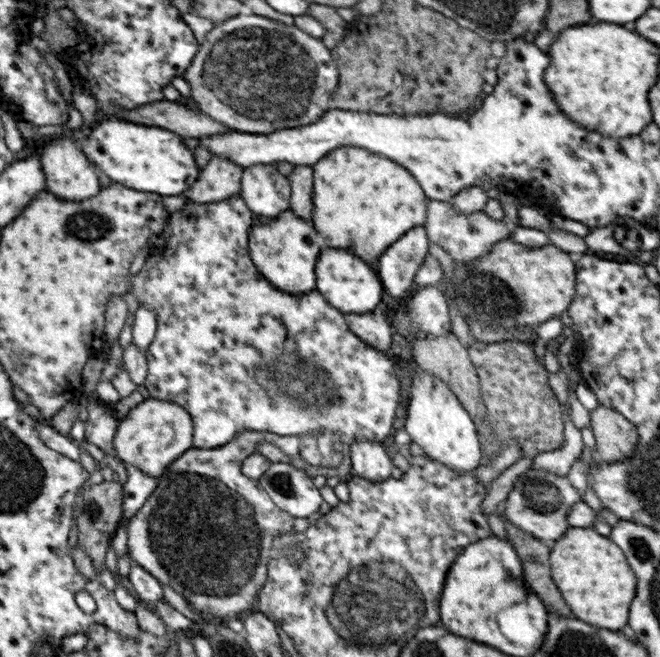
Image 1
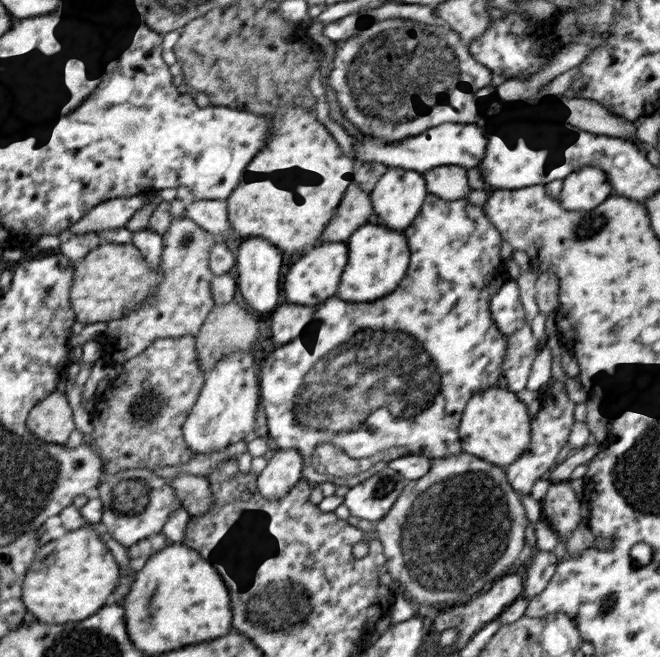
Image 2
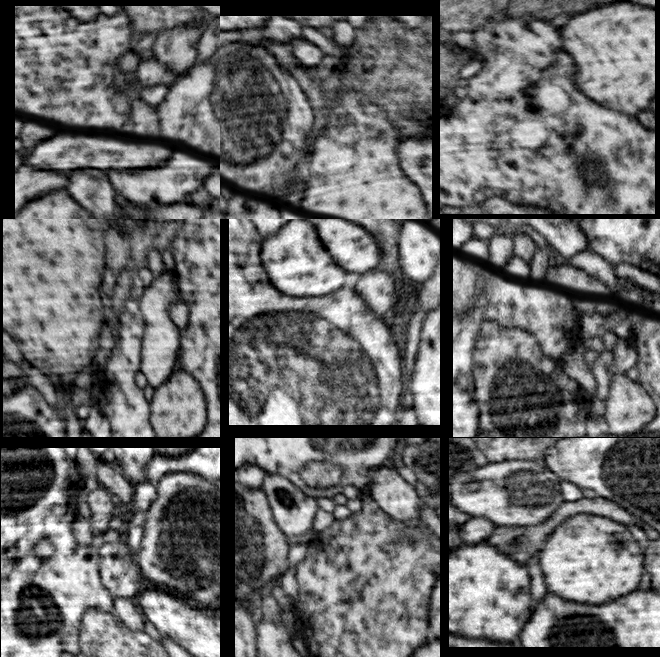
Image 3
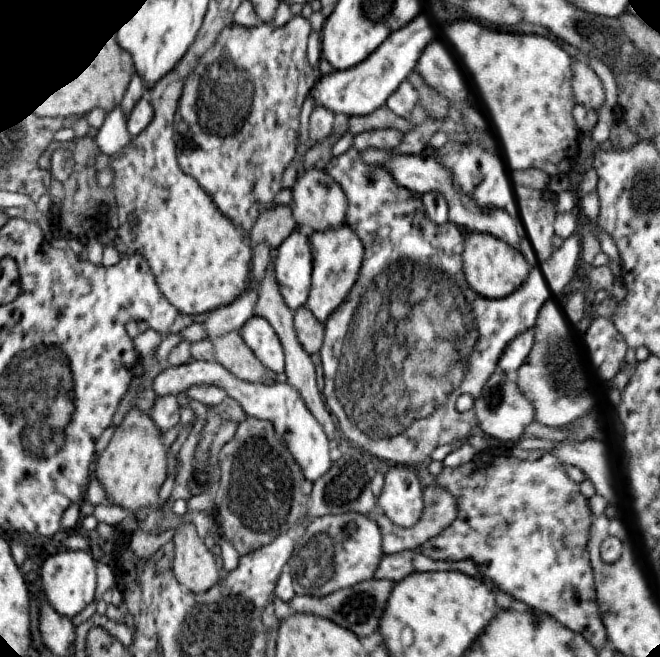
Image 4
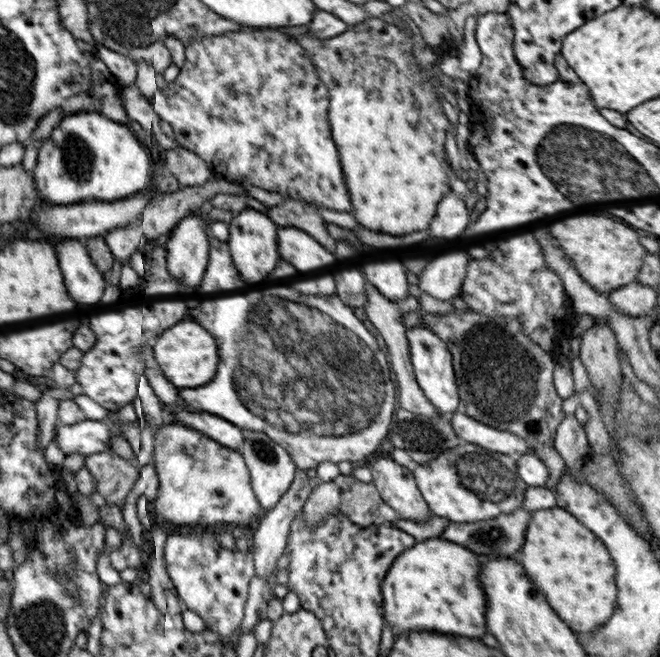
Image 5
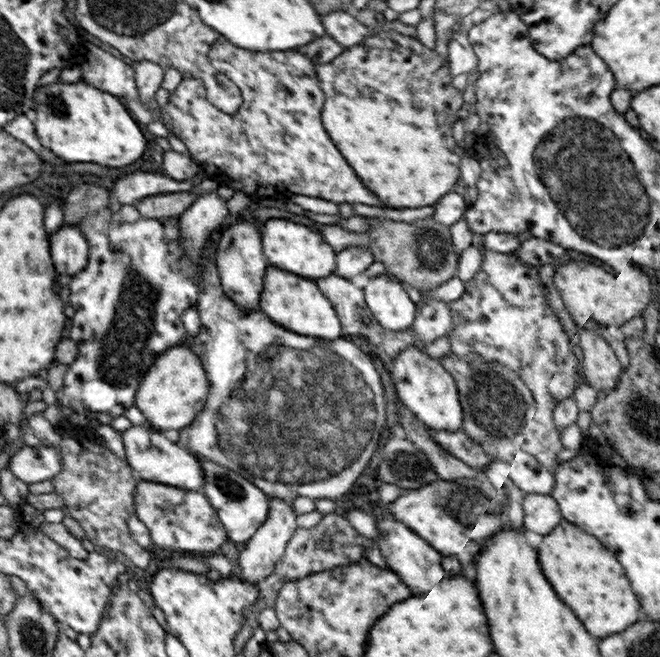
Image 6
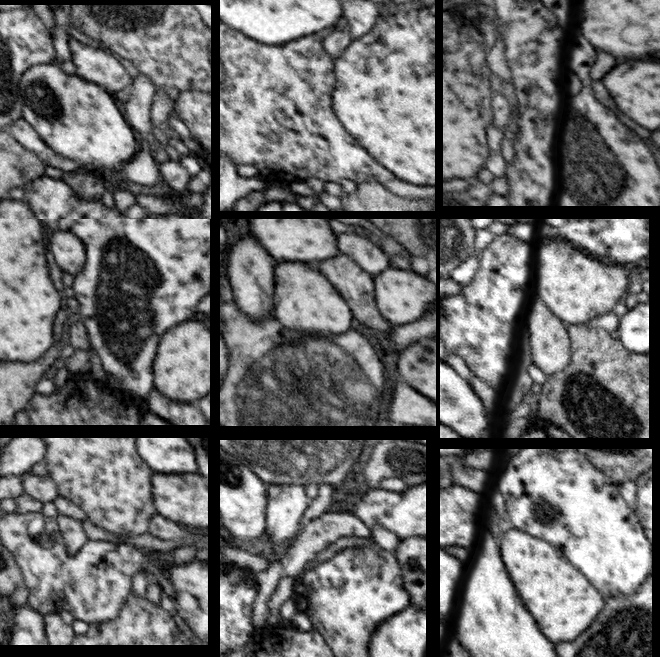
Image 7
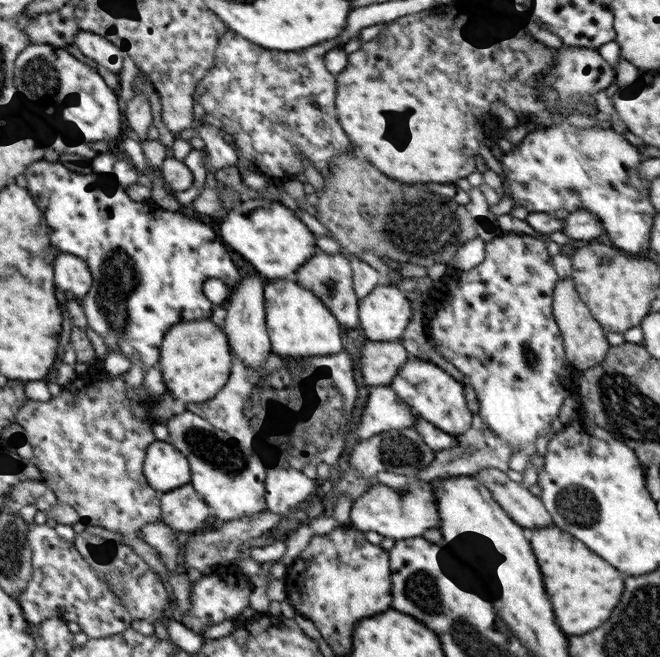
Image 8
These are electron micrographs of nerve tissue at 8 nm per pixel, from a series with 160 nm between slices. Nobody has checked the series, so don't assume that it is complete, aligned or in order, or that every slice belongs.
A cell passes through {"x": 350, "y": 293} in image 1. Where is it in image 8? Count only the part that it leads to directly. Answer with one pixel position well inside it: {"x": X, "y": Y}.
{"x": 278, "y": 243}

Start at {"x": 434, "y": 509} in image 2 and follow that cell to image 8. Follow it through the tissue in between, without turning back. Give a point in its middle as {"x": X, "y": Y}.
{"x": 184, "y": 508}

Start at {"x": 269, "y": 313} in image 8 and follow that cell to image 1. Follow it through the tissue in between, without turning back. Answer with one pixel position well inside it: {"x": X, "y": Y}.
{"x": 285, "y": 251}

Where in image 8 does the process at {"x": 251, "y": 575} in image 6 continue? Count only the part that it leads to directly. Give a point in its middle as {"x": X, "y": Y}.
{"x": 286, "y": 488}

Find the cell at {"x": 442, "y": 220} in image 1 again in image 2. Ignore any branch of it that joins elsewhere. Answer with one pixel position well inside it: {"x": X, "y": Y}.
{"x": 182, "y": 302}

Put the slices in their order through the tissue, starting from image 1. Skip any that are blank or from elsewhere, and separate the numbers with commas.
1, 2, 3, 4, 5, 6, 7, 8

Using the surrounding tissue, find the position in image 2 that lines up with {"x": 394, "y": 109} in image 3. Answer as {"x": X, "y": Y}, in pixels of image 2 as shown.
{"x": 245, "y": 81}

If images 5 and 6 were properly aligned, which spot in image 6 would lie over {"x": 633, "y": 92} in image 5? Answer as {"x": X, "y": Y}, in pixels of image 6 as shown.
{"x": 649, "y": 76}

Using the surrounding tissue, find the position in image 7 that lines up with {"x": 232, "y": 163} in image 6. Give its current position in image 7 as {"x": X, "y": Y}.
{"x": 240, "y": 153}

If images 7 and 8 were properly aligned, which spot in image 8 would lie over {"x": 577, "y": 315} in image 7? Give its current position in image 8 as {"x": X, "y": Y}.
{"x": 612, "y": 319}

